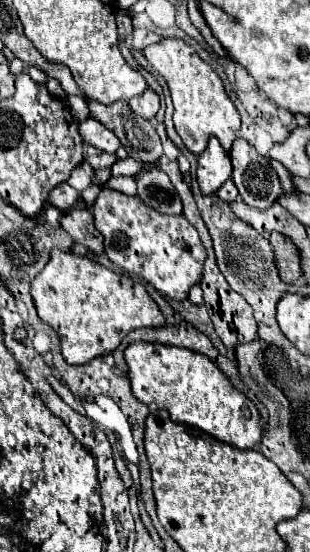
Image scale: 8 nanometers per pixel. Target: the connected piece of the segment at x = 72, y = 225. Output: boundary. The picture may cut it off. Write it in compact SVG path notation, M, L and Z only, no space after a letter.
M70 209L60 217L62 229L74 239L74 243L84 245L92 253L104 253L102 235L94 227L94 217L88 209Z

